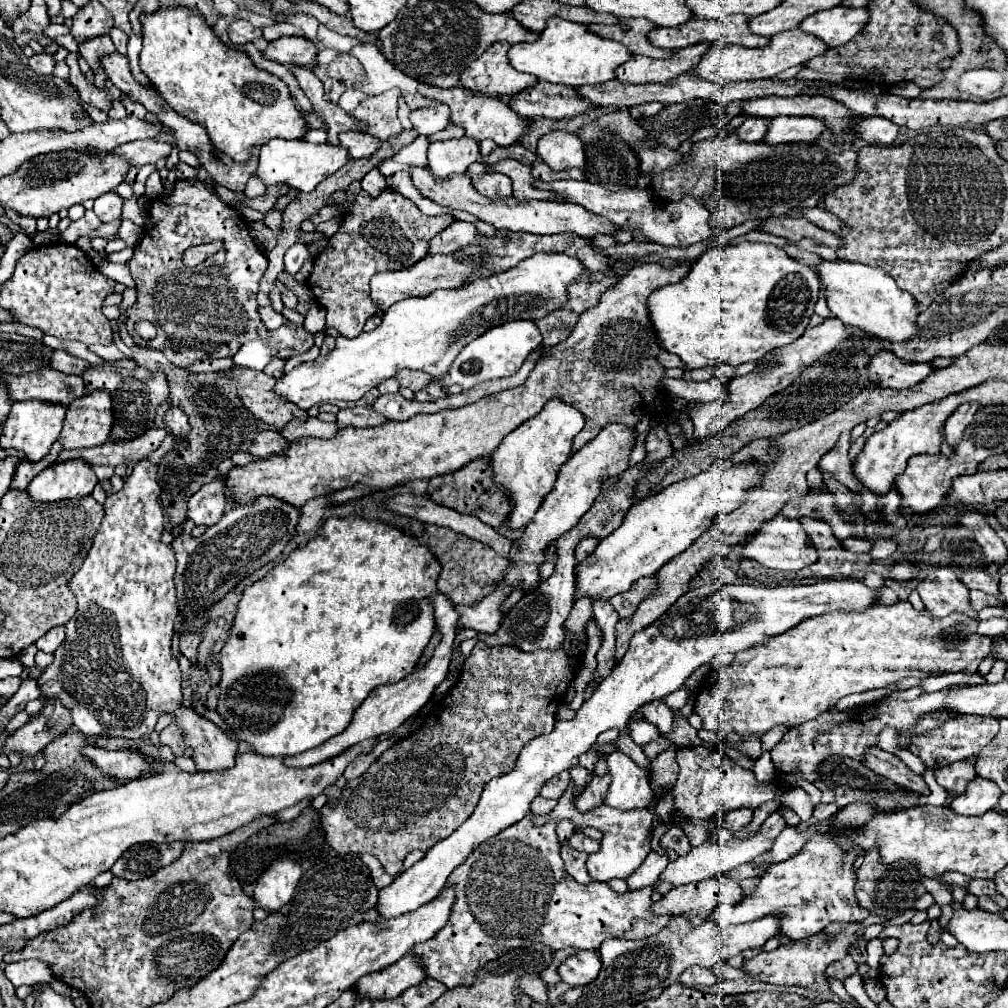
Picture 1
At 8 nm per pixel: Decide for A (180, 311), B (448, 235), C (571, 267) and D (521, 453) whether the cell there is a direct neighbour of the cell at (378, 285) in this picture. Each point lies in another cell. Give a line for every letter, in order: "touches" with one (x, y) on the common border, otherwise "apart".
A: apart
B: touches (442, 253)
C: touches (423, 296)
D: apart

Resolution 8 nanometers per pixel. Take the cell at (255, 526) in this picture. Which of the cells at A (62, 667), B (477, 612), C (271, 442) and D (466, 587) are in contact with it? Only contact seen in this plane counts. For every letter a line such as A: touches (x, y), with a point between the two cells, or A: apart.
A: touches (173, 578)
B: apart
C: apart
D: apart

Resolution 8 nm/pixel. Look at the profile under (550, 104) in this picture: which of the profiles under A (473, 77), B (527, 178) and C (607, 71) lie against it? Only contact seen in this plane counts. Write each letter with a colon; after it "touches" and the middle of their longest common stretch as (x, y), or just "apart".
A: touches (522, 90)
B: apart
C: touches (557, 83)

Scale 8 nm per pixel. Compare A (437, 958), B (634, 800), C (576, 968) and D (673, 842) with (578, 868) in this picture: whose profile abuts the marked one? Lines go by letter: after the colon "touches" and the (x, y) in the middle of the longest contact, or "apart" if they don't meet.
A: touches (568, 873)
B: apart
C: apart
D: apart

